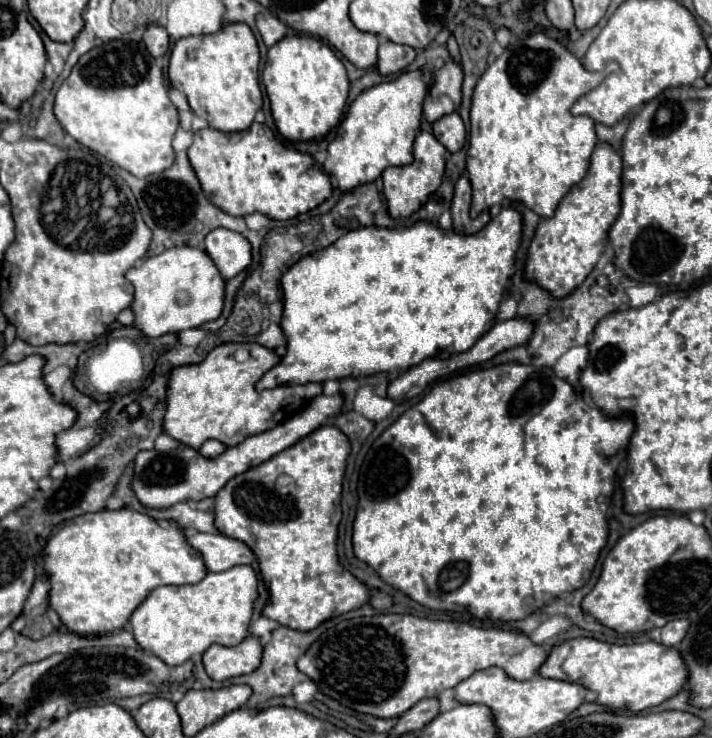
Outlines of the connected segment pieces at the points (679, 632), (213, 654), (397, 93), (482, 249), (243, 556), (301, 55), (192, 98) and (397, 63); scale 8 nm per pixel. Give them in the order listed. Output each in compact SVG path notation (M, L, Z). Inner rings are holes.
M687 618L667 622L661 628L661 642L665 646L677 646L677 642L681 642L681 638L685 638L685 630L687 628L689 628L689 620Z
M249 634L241 644L237 646L221 646L213 644L203 654L203 664L207 674L213 680L229 680L241 674L251 674L261 664L263 646L257 636Z
M421 72L401 74L393 82L383 82L357 96L347 116L337 128L335 140L329 142L325 172L333 176L341 192L351 192L361 184L377 180L389 166L413 162L413 140L421 124L421 106L429 90L429 76Z
M505 206L493 222L489 222L481 232L471 234L471 236L459 236L453 230L441 230L439 226L431 222L417 222L411 228L401 228L401 230L389 230L389 228L359 228L353 232L347 232L341 236L337 242L331 246L303 256L299 262L295 262L281 278L281 288L283 288L283 316L281 316L281 330L287 338L287 352L279 360L277 366L273 366L257 384L257 390L263 388L275 388L277 384L309 384L309 382L325 382L325 380L335 380L335 378L357 378L361 376L371 376L377 372L395 372L395 370L407 370L417 364L421 364L425 358L449 358L453 354L465 352L489 326L495 322L495 314L499 310L499 304L503 300L503 292L513 276L515 270L515 252L519 248L519 238L521 238L521 216L517 210Z
M189 532L187 544L203 556L207 572L223 572L239 564L253 564L255 554L243 542L223 534Z
M287 36L275 46L269 48L267 64L263 70L263 84L271 104L271 116L275 126L283 138L289 142L311 142L323 140L339 122L349 96L349 78L343 62L335 56L335 52L321 40L313 36Z
M227 24L217 34L187 36L173 44L169 58L169 82L187 96L191 110L221 132L247 130L261 110L259 48L247 24Z
M379 42L379 54L377 54L377 72L381 76L389 76L395 72L401 72L415 60L415 50L411 46L401 46L395 42Z

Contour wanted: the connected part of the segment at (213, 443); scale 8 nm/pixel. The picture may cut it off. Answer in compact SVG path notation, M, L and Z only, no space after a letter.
M207 440L203 446L201 446L201 456L205 456L205 458L215 458L215 456L219 456L219 454L223 454L225 452L225 444L221 444L219 440Z

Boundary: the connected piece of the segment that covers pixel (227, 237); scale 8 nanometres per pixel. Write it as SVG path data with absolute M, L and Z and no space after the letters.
M217 228L209 232L203 240L203 250L225 280L237 276L251 264L251 244L233 230Z

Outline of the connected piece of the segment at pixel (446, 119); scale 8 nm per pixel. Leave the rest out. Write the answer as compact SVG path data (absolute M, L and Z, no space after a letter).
M457 112L453 114L447 114L443 118L439 118L435 124L433 124L433 136L449 150L449 152L457 152L465 146L465 126L463 126L463 120Z

